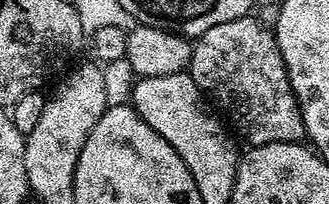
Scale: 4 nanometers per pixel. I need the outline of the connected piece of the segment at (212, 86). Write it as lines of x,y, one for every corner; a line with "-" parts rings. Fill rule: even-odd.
254,17
224,21
224,25
212,25
204,34
193,40
190,48
188,73
207,96
210,95
226,110
225,118
234,122
234,127
247,139
247,144
259,147
265,143
301,143
306,139
306,130
286,66
274,32
269,26
257,23

